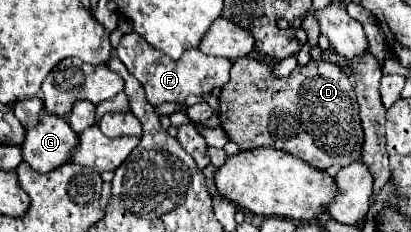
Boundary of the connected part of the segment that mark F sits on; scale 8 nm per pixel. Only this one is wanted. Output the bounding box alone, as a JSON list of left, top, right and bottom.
[115,32,231,106]

